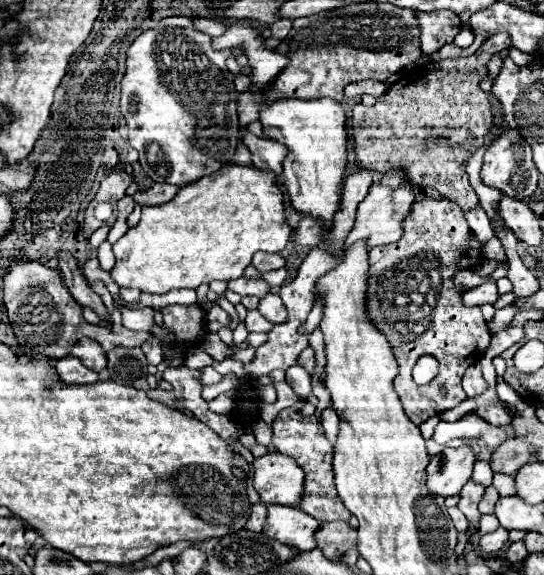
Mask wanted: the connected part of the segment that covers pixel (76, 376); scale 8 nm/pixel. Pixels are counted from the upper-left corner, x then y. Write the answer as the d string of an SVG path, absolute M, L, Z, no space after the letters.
M65 356L57 362L53 362L53 368L57 372L57 378L61 384L73 386L73 384L95 384L99 380L99 374L85 368L81 364L81 360L77 360L75 356Z

